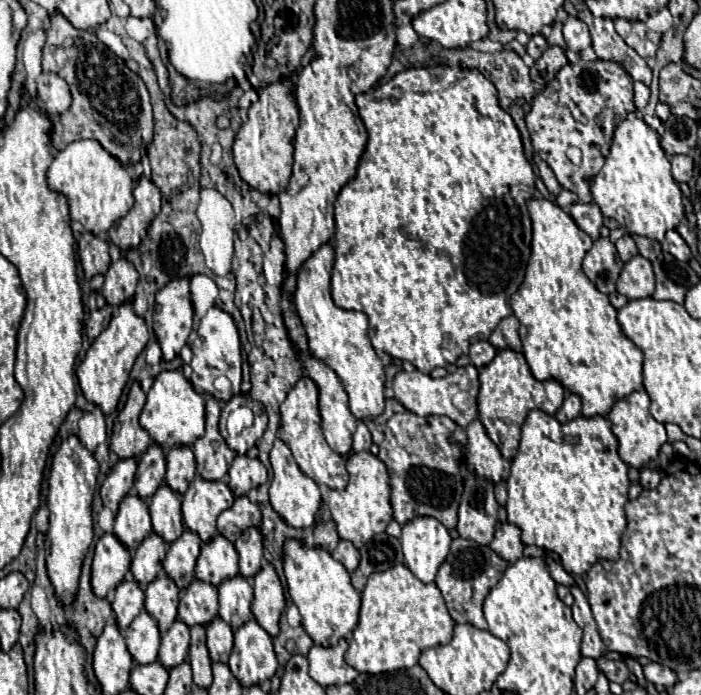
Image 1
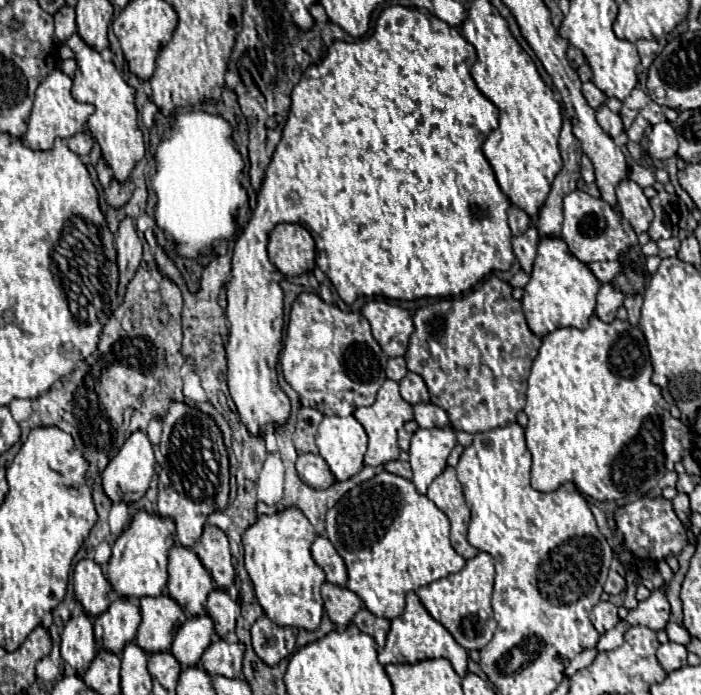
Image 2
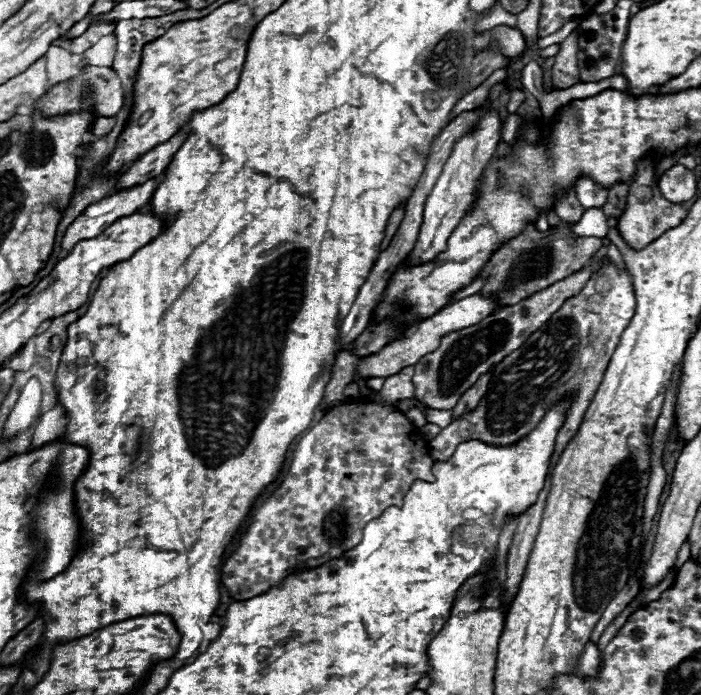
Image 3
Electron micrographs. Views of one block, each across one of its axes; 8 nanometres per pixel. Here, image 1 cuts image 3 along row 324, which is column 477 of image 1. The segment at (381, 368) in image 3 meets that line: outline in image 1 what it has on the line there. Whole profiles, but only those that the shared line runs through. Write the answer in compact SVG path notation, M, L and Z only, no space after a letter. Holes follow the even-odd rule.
M478 418L466 426L466 434L468 434L468 448L466 448L468 468L478 476L492 480L494 484L504 480L510 472L510 462L502 458L498 446L488 438Z

